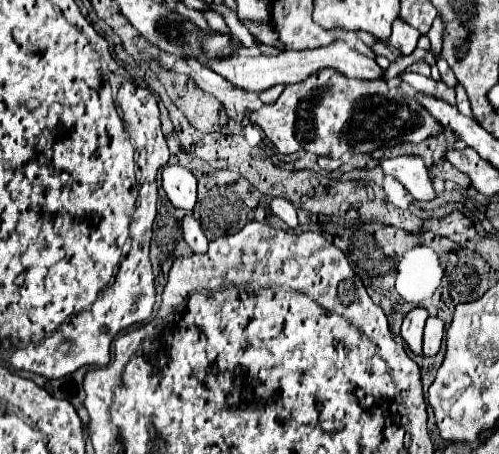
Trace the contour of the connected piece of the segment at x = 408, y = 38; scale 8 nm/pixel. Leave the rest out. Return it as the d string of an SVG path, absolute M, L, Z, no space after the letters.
M395 20L393 22L393 34L391 34L391 38L389 38L389 42L395 46L395 48L399 48L403 54L411 54L415 48L417 48L417 40L419 40L419 32L413 28L413 26L409 26L407 22L403 22L403 20Z

